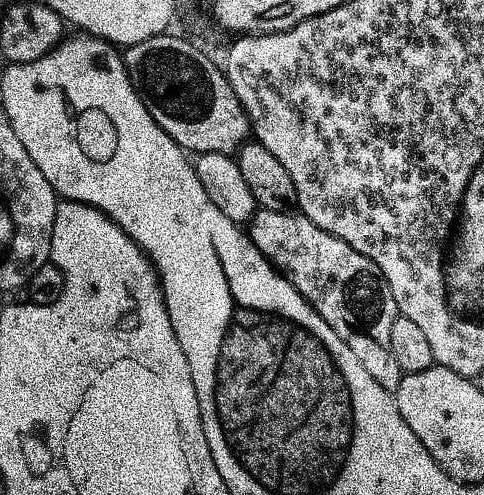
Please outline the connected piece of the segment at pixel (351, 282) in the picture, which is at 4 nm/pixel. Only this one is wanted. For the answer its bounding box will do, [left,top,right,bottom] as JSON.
[249,210,404,394]

